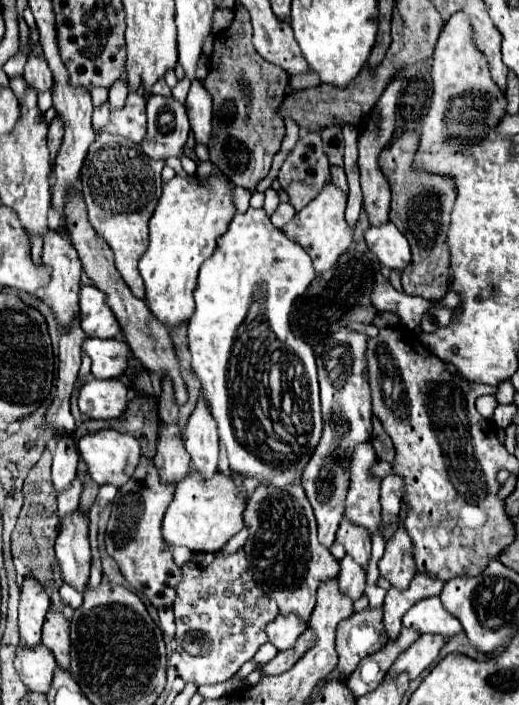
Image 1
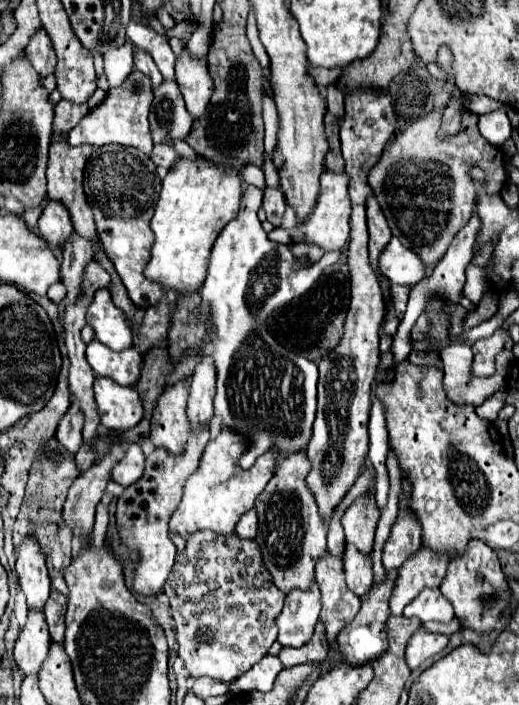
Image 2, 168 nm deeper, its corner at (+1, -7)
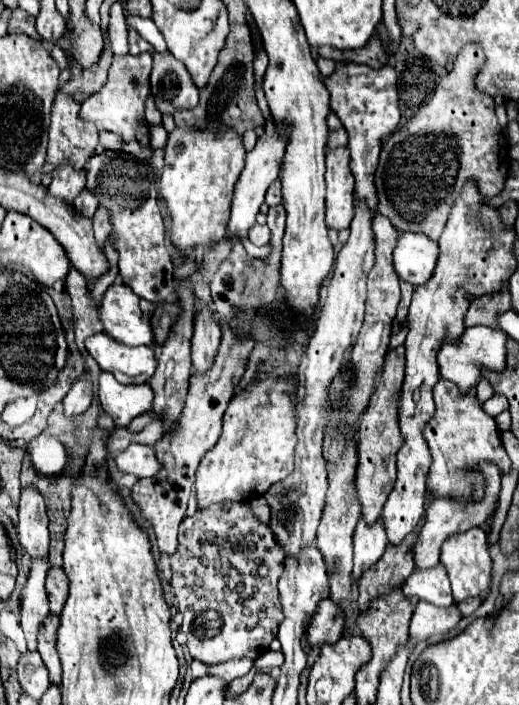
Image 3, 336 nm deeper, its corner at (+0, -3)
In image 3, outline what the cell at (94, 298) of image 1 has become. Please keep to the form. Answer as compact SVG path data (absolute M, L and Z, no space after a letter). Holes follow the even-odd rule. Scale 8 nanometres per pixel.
M116 281L108 287L102 299L100 317L106 333L124 345L136 347L154 343L154 331L150 319L142 319L138 295L134 295L130 287L124 287L122 281Z

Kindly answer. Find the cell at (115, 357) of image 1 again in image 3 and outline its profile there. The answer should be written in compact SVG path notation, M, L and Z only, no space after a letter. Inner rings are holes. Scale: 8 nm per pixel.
M96 333L86 339L86 349L102 371L112 373L124 385L146 383L156 371L154 349L146 345L122 347L122 343L110 339L106 333Z

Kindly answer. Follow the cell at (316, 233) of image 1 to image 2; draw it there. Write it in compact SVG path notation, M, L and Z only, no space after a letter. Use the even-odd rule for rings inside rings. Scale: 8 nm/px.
M325 171L321 175L321 193L315 203L315 209L305 217L303 223L299 223L293 229L283 229L275 227L269 233L269 239L281 245L291 245L291 243L313 243L321 247L325 253L329 251L343 251L347 247L347 237L349 237L349 213L351 213L351 203L349 203L349 193L347 193L347 175L345 173L331 173ZM305 237L305 239L301 239Z

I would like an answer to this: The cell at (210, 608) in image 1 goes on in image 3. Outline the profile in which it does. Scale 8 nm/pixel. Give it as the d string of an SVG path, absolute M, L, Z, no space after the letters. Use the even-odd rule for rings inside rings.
M214 503L210 507L206 507L206 511L196 511L192 517L186 517L180 525L180 533L178 533L178 541L180 541L180 547L176 551L176 555L172 557L172 589L176 593L176 599L178 599L178 609L180 613L184 615L184 623L182 623L182 631L188 633L188 649L190 649L190 655L198 661L204 661L208 665L216 665L216 663L222 663L222 661L228 661L228 659L234 659L234 657L248 657L248 659L258 659L264 651L268 651L268 645L270 641L276 637L278 633L278 625L282 623L282 607L278 607L280 599L278 599L278 579L282 575L282 563L284 563L284 557L286 553L282 551L282 547L278 547L278 541L274 539L274 533L270 531L270 525L264 525L262 521L258 521L252 513L252 507L250 503Z

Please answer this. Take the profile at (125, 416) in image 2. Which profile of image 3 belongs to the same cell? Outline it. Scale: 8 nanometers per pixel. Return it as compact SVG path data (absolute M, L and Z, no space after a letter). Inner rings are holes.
M110 373L100 375L98 387L102 409L114 419L114 425L126 427L134 417L152 409L150 385L122 385Z

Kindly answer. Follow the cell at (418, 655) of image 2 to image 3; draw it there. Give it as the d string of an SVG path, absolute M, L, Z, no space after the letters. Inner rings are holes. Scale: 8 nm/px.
M420 599L410 621L410 635L420 641L436 633L446 633L456 627L460 619L462 613L456 603L452 603L450 607L434 607L432 603L424 603Z

